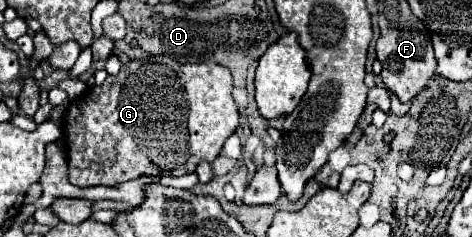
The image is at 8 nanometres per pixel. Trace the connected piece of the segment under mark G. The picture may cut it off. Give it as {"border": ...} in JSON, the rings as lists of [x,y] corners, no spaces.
{"border":[[[150,55],[146,59],[132,59],[130,63],[122,65],[118,75],[108,75],[100,87],[90,87],[82,97],[72,101],[66,109],[62,119],[62,127],[66,131],[66,149],[68,149],[68,175],[70,183],[78,187],[92,187],[92,185],[118,185],[128,179],[140,175],[186,175],[194,173],[200,161],[212,163],[224,145],[224,141],[236,131],[238,127],[238,109],[232,99],[232,75],[226,67],[218,63],[178,63],[164,55]]]}

